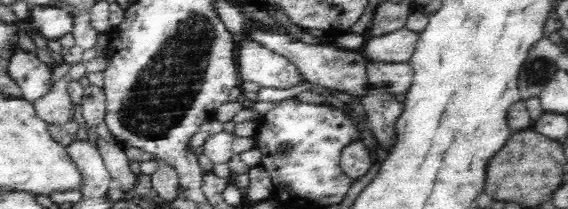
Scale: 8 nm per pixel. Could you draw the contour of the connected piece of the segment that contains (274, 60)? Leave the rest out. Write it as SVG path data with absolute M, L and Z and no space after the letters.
M246 39L238 45L238 74L242 82L258 83L260 88L291 89L303 81L288 59Z

